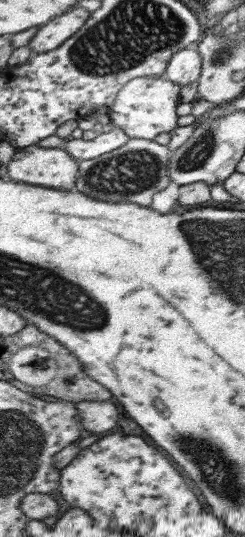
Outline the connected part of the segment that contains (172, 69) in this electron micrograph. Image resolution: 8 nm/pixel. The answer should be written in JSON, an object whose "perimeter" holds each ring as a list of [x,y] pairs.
{"perimeter":[[[187,47],[171,57],[165,77],[182,88],[194,89],[201,76],[203,55],[196,49]]]}

